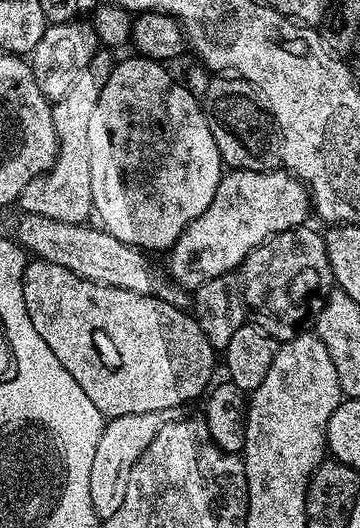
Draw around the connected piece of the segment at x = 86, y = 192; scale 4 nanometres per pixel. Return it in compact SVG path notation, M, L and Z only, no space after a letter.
M107 51L95 53L88 65L78 73L69 92L52 104L53 131L57 131L59 136L57 159L49 171L37 175L37 179L29 179L25 191L21 191L17 205L22 212L45 215L45 219L57 219L57 223L74 225L82 225L88 220L87 216L92 216L95 204L89 168L89 122L97 107L97 99L101 99L101 91L105 83L109 83L109 75L117 64L116 58L110 56L114 57Z

